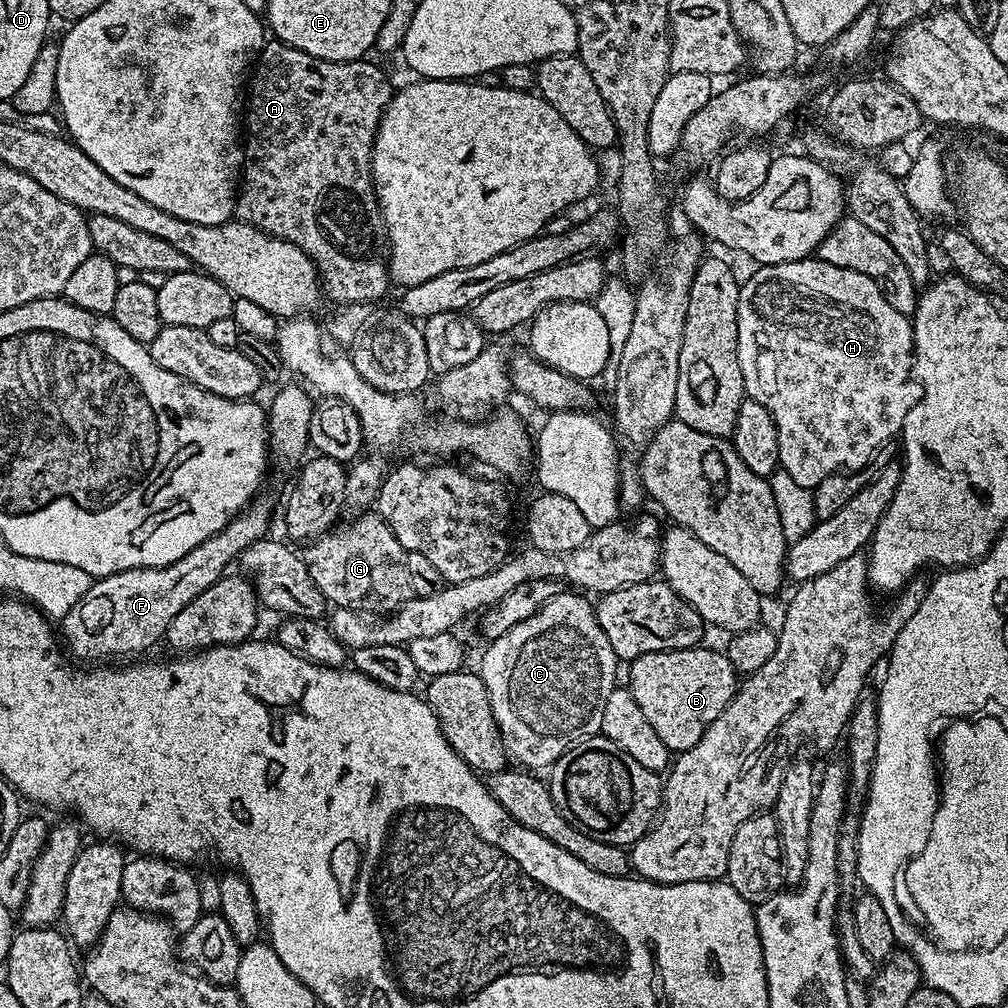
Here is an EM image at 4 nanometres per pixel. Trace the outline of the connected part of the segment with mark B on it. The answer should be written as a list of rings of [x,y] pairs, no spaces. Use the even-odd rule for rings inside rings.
[[[705,646],[673,652],[643,652],[631,661],[626,687],[638,709],[672,754],[690,750],[702,734],[726,710],[738,687],[738,673],[723,651],[711,652]]]

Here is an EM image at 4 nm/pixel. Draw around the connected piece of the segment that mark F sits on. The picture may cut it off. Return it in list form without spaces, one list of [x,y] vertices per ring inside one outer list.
[[[265,494],[257,495],[256,499],[252,501],[248,507],[243,508],[234,519],[224,527],[222,531],[217,536],[211,536],[206,538],[206,542],[202,542],[202,546],[194,546],[194,550],[190,550],[190,554],[186,554],[186,558],[178,558],[178,562],[170,562],[170,566],[162,566],[161,568],[131,568],[125,572],[116,572],[113,576],[105,576],[103,578],[97,579],[93,583],[92,589],[82,599],[80,599],[80,604],[74,606],[74,610],[70,610],[70,614],[66,614],[62,621],[62,627],[64,627],[64,636],[62,632],[62,640],[66,645],[68,643],[67,651],[77,656],[77,661],[80,662],[108,662],[111,656],[132,656],[135,652],[144,652],[147,650],[151,644],[161,643],[164,640],[164,631],[170,626],[170,622],[177,616],[177,614],[185,608],[185,606],[190,606],[190,602],[194,602],[194,598],[198,598],[198,594],[202,594],[202,590],[206,590],[210,586],[214,586],[214,582],[218,582],[220,577],[225,575],[229,571],[228,563],[239,561],[240,555],[250,547],[254,542],[265,539],[269,535],[268,527],[272,524],[272,500]]]

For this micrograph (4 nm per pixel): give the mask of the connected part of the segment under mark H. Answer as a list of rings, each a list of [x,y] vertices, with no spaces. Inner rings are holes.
[[[809,258],[807,260],[795,260],[794,262],[782,262],[781,264],[765,264],[755,269],[757,272],[747,281],[746,279],[740,285],[740,301],[738,302],[738,366],[742,366],[742,382],[747,399],[754,402],[762,402],[762,406],[766,406],[766,410],[770,410],[770,414],[774,418],[774,426],[778,430],[778,454],[780,455],[780,468],[788,472],[794,478],[794,482],[798,482],[798,486],[806,486],[807,488],[817,488],[822,482],[822,478],[833,474],[848,473],[856,474],[861,470],[860,467],[887,442],[891,436],[899,437],[901,435],[904,423],[906,422],[906,414],[916,404],[918,396],[908,385],[908,379],[913,379],[912,370],[912,322],[911,319],[902,314],[898,314],[898,310],[894,310],[894,306],[890,306],[890,302],[886,302],[886,298],[882,294],[882,290],[878,290],[878,286],[870,278],[866,278],[866,274],[858,274],[858,270],[850,270],[842,266],[830,266],[830,262],[822,262],[818,258]]]

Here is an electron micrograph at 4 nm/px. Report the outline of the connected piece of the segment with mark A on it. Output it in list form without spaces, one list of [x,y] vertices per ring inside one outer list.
[[[279,42],[265,43],[264,49],[260,51],[258,59],[255,61],[254,67],[250,72],[250,87],[246,92],[246,143],[243,145],[244,162],[242,165],[242,183],[238,188],[238,195],[236,198],[236,211],[234,213],[237,221],[244,221],[257,230],[267,232],[271,236],[276,236],[278,239],[288,240],[294,246],[300,247],[309,258],[316,264],[316,269],[319,272],[319,278],[322,281],[322,292],[325,297],[332,299],[334,303],[340,304],[336,306],[347,306],[350,304],[363,304],[365,306],[371,305],[371,300],[380,300],[388,292],[388,284],[390,285],[390,277],[388,275],[388,257],[386,249],[388,247],[388,237],[384,231],[384,219],[380,213],[380,203],[376,200],[376,188],[372,184],[372,147],[376,141],[376,131],[380,125],[382,114],[386,110],[386,106],[392,101],[394,95],[394,87],[388,81],[388,76],[376,64],[371,64],[371,59],[361,58],[359,60],[343,60],[342,62],[334,62],[333,60],[323,60],[322,58],[314,58],[310,54],[306,54],[297,48],[291,48],[288,44],[281,44]]]

